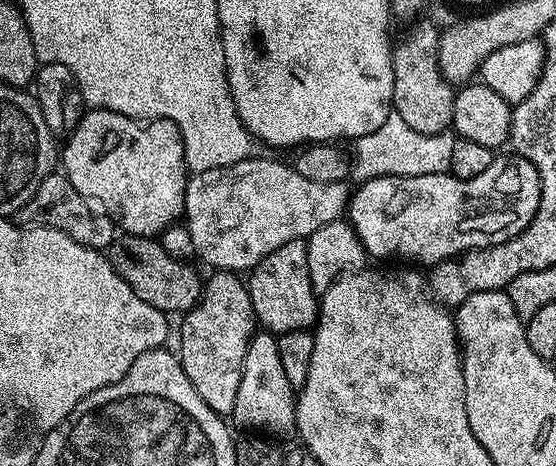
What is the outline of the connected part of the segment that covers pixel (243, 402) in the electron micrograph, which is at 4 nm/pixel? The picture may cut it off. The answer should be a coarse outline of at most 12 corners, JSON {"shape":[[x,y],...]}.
{"shape":[[259,331],[246,350],[231,414],[255,433],[295,428],[295,388],[278,338]]}

